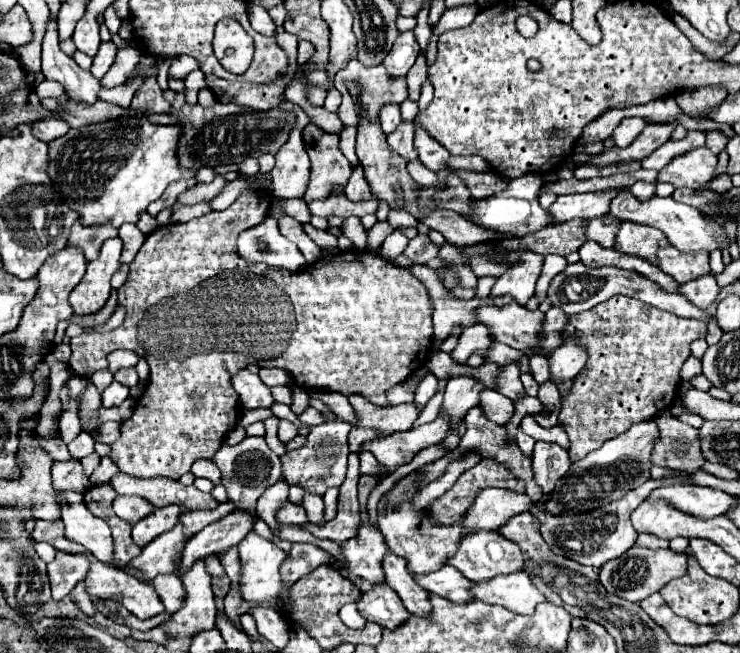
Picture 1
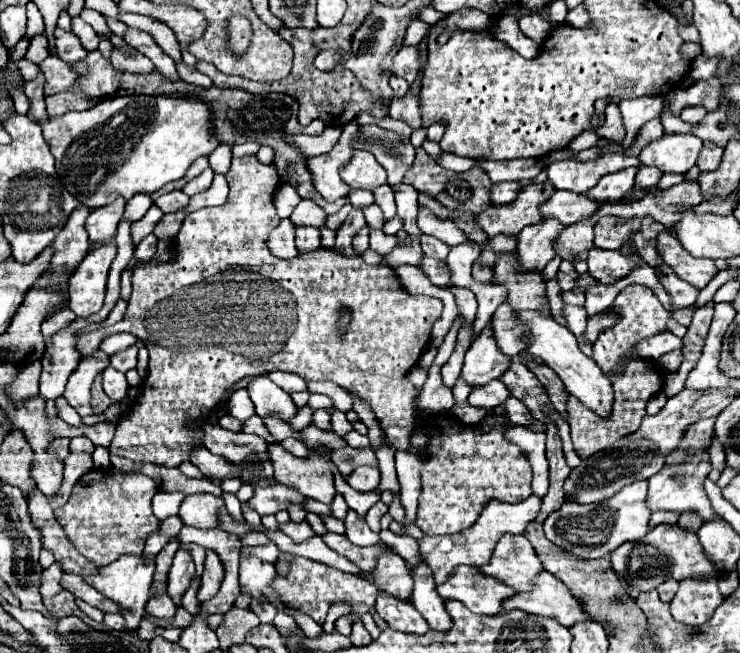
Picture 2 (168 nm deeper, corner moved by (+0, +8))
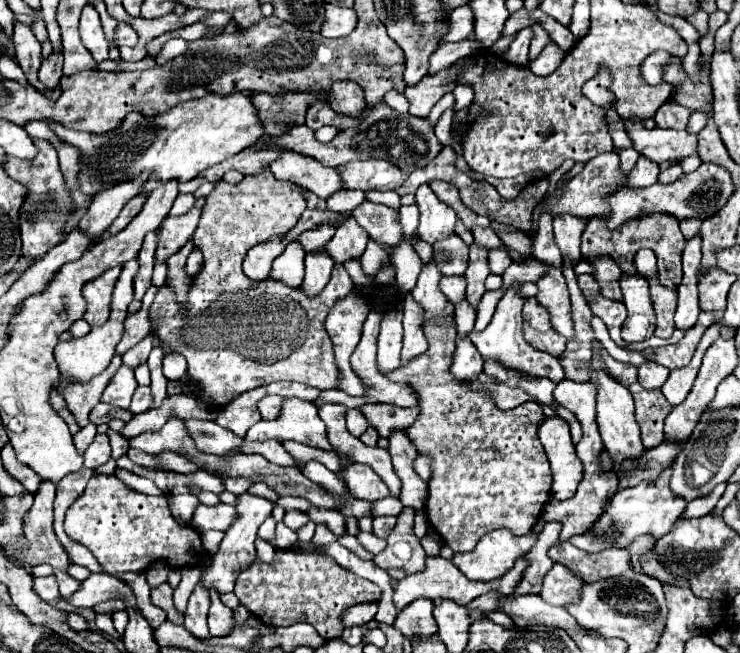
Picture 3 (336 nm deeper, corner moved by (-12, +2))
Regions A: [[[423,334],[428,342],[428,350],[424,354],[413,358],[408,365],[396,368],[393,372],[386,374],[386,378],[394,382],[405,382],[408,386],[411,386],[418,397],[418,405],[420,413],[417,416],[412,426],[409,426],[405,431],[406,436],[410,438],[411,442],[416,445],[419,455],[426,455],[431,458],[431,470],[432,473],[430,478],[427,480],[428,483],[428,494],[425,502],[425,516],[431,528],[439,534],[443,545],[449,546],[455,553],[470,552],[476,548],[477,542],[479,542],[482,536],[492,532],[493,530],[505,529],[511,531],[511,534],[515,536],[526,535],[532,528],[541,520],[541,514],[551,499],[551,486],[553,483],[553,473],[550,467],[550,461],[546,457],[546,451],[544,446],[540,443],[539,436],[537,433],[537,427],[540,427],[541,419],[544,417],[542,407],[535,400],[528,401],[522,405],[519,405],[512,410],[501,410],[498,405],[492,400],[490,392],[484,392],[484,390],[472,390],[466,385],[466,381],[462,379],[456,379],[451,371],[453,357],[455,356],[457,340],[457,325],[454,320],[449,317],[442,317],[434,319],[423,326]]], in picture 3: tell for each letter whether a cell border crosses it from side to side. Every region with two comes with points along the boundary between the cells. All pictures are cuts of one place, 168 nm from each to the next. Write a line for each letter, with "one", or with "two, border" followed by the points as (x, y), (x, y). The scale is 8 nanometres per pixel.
A: one

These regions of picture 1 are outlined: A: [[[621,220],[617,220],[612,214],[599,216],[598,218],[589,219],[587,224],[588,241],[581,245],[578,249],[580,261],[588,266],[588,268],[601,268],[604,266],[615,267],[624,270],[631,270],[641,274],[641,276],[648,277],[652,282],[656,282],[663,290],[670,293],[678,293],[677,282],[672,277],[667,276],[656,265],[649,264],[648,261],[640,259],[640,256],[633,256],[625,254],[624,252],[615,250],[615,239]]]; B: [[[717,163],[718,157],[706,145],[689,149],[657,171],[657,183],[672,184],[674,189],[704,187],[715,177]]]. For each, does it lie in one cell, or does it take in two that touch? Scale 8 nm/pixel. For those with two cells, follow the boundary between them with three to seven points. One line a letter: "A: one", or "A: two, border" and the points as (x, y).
A: two, border (588, 239), (595, 241), (602, 247), (614, 248)
B: one

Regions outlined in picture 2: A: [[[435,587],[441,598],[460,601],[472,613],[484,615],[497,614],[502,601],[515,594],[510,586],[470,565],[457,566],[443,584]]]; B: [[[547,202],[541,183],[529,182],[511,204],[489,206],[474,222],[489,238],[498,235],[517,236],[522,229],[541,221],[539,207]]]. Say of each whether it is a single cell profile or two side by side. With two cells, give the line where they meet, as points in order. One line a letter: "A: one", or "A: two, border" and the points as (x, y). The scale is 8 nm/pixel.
A: one
B: one

